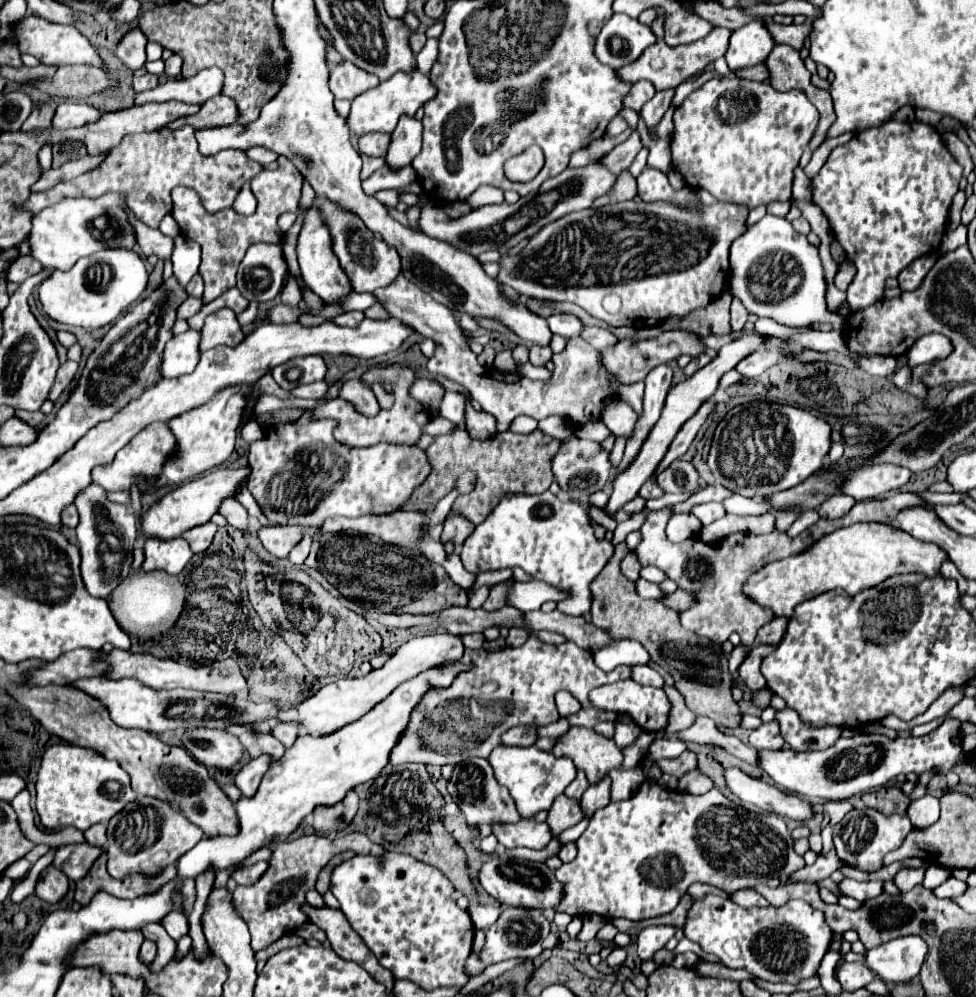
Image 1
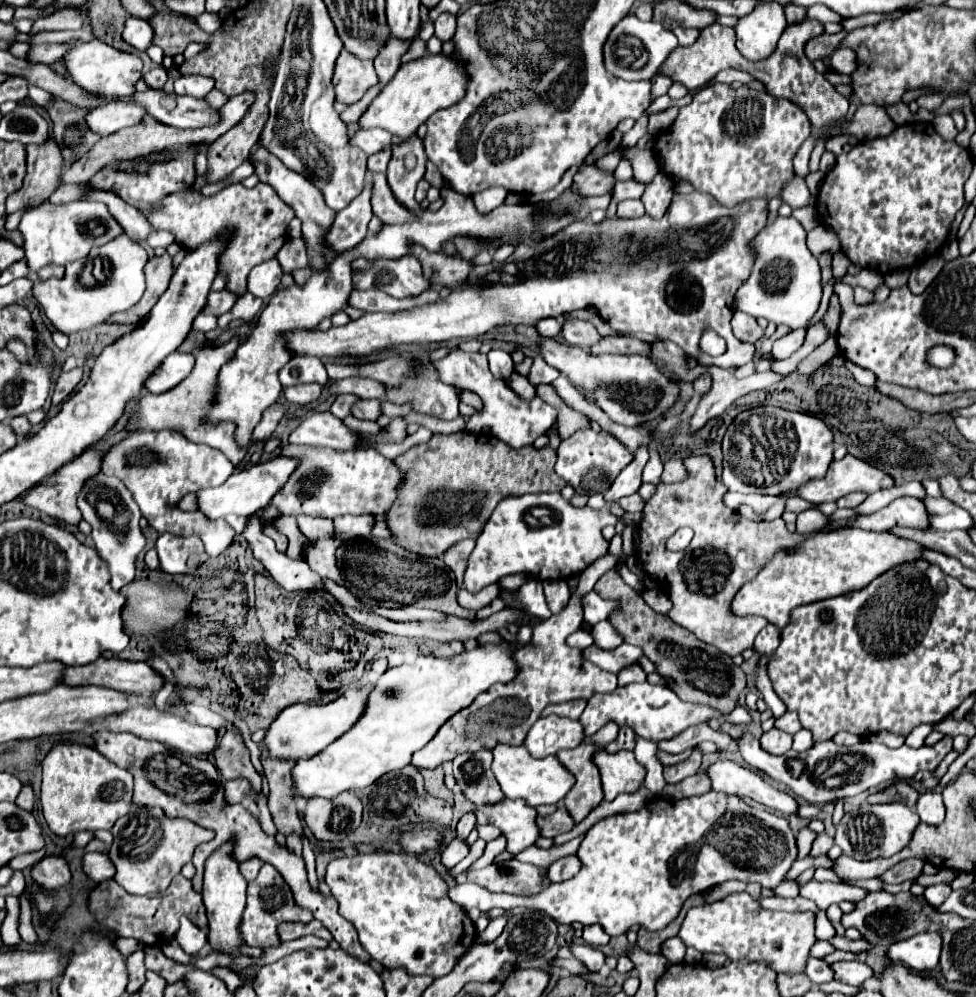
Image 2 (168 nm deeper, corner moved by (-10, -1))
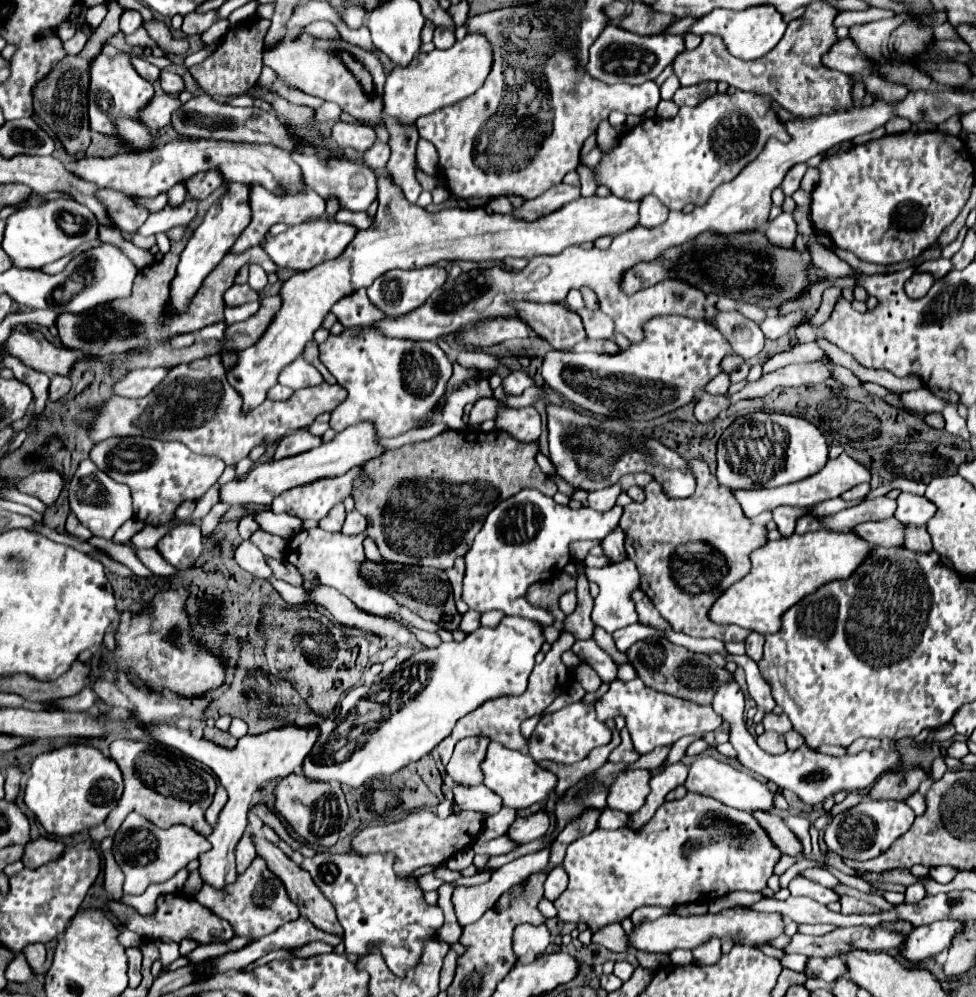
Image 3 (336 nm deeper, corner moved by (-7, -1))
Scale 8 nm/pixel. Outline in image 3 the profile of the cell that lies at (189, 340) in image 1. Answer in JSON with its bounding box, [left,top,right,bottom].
[115,367,169,397]

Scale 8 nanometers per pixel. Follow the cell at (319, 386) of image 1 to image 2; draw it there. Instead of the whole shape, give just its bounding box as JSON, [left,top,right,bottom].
[284,383,322,405]

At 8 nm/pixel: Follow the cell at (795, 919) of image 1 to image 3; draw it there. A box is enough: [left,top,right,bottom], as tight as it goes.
[629,905,785,953]

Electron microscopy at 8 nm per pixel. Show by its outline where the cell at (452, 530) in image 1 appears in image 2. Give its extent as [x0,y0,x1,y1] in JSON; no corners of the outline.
[442,539,474,587]

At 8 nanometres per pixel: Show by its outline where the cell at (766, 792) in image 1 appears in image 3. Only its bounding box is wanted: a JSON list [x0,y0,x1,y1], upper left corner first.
[685,755,775,811]

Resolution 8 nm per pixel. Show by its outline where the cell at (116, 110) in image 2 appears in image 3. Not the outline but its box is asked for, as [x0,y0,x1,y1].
[139,95,179,131]

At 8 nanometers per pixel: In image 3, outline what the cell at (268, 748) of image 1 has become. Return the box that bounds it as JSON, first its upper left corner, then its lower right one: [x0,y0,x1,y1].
[195,861,299,939]

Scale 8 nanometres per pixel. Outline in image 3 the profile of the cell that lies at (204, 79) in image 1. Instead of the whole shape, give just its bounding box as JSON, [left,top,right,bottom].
[161,71,185,93]

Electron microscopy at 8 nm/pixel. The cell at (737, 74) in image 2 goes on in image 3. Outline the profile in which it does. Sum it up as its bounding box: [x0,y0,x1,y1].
[673,81,717,107]

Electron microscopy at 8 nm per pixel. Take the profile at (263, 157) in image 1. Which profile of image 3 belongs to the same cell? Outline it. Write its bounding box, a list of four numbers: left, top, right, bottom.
[139,199,199,235]

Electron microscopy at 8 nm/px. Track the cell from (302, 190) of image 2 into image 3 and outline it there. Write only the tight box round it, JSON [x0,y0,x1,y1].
[69,139,307,197]

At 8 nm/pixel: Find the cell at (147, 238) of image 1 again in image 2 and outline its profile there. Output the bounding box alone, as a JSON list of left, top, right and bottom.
[84,191,152,243]

